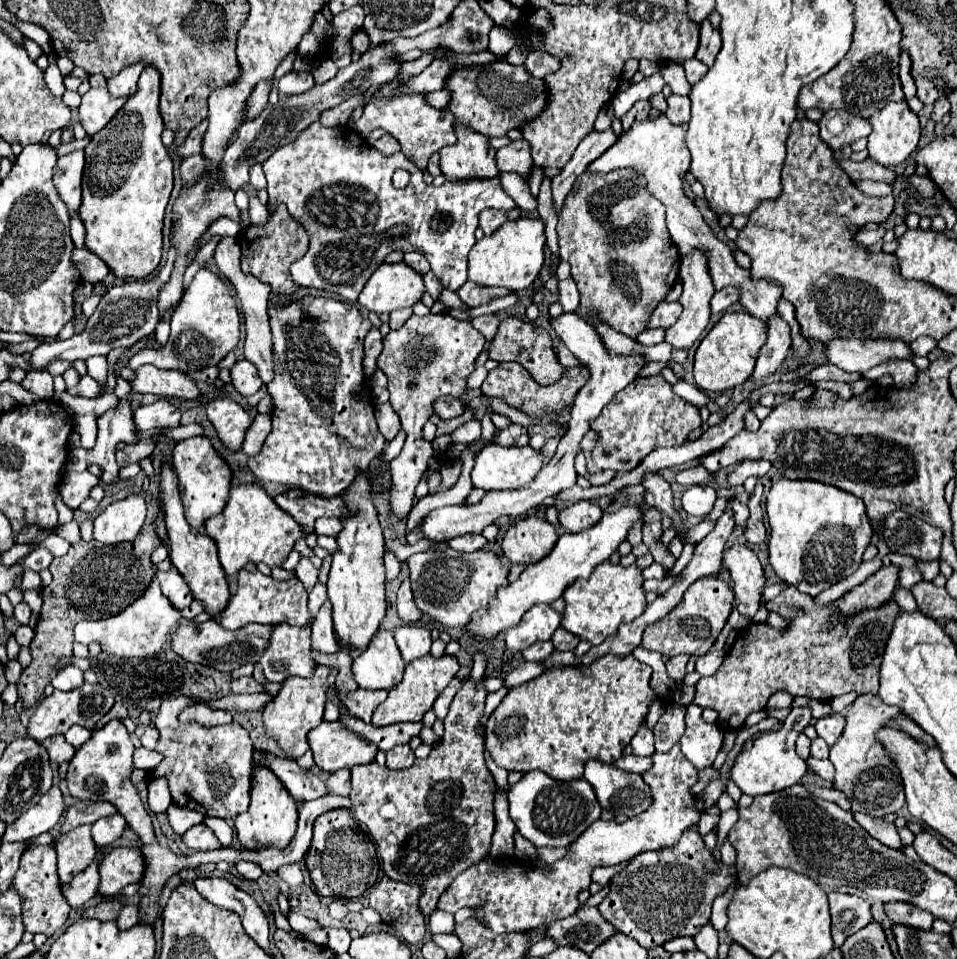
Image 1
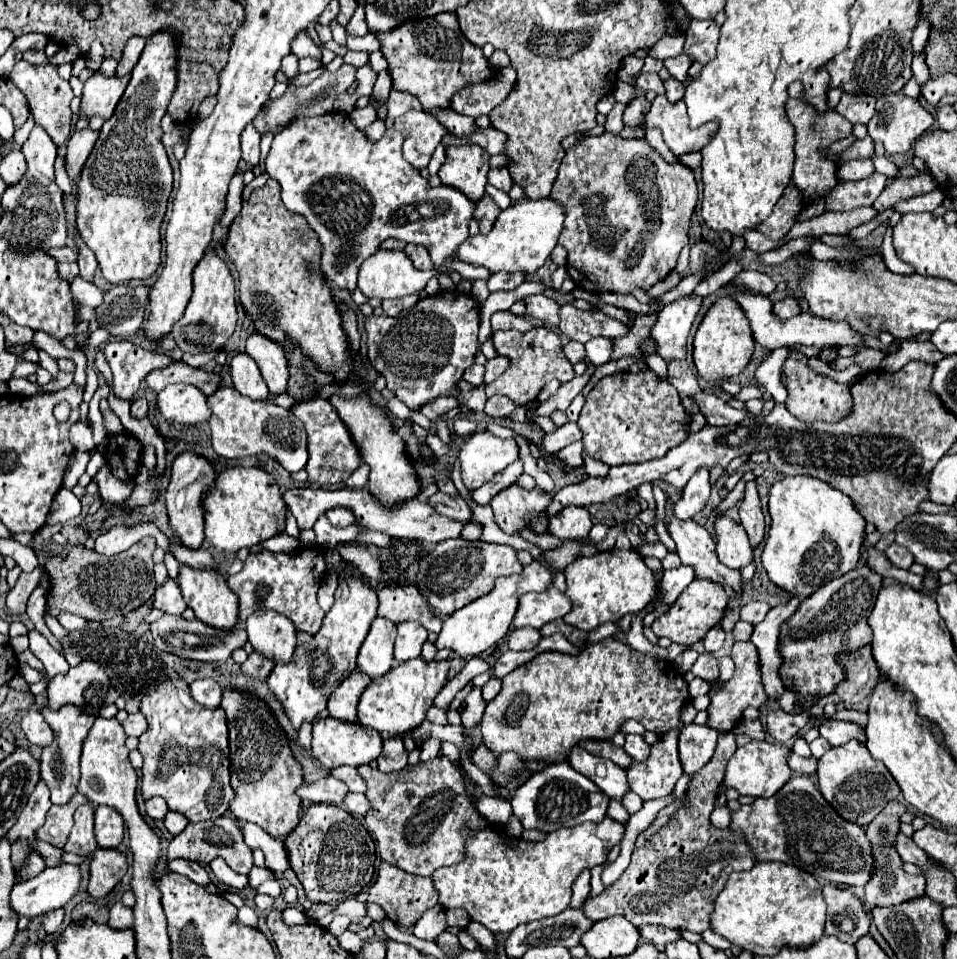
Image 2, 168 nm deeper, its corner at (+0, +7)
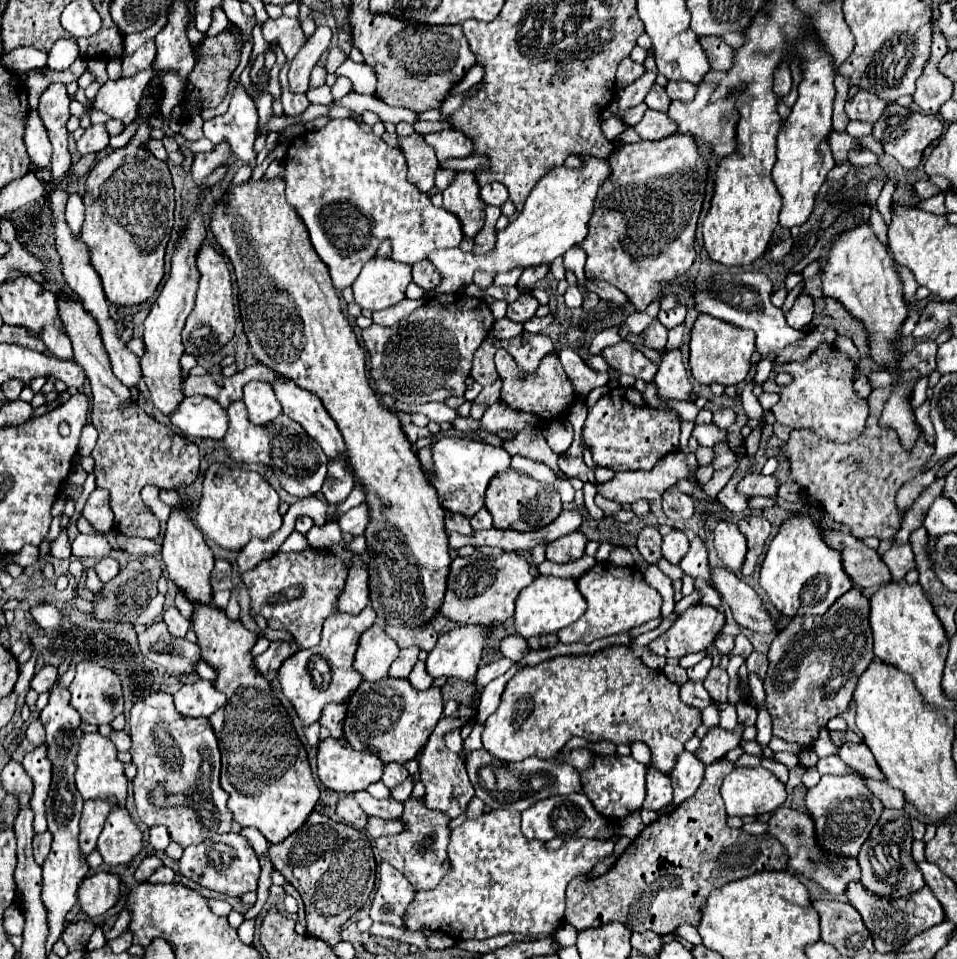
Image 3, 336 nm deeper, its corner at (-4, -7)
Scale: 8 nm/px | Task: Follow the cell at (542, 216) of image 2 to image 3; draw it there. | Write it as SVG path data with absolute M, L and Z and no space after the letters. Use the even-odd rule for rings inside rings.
M582 156L582 164L578 168L570 168L564 164L554 166L546 176L536 182L536 186L526 198L520 216L510 222L506 230L498 232L494 252L488 252L486 256L474 256L472 252L462 252L460 248L430 252L426 258L430 258L430 262L442 272L442 284L432 290L424 290L411 282L406 290L406 298L420 299L427 293L439 296L442 292L456 292L460 284L472 282L472 274L476 270L500 274L512 268L530 268L542 262L552 262L556 256L562 256L566 250L574 248L586 238L596 194L600 186L610 178L610 172L610 164L594 156Z

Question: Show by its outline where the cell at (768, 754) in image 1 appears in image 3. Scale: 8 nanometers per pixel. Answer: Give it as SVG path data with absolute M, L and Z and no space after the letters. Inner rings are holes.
M734 768L720 788L728 816L774 812L786 800L784 784L766 768Z

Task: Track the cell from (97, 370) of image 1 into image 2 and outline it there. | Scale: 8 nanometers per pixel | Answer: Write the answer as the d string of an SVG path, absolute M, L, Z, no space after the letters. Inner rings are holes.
M74 452L74 458L70 458L70 466L66 468L66 478L64 478L66 486L70 488L76 486L78 478L86 472L86 464L90 462L90 456L92 452Z

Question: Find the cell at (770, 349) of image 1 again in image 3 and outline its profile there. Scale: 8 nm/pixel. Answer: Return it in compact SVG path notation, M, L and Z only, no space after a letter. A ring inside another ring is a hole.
M804 292L804 294L800 294L800 296L796 298L792 310L790 310L788 316L786 316L786 322L790 324L790 328L800 330L802 326L810 324L812 314L814 314L814 302L812 302L812 296Z

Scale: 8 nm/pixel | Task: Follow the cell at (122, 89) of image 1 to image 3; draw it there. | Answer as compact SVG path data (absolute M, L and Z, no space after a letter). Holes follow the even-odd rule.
M148 40L132 56L124 58L124 62L122 62L122 76L130 76L134 72L150 68L154 58L156 58L156 46L154 46L154 40Z

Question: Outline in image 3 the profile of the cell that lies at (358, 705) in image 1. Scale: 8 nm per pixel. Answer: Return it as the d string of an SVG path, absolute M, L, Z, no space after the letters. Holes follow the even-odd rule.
M326 704L320 716L320 726L326 726L332 738L342 738L344 716L346 716L346 704Z

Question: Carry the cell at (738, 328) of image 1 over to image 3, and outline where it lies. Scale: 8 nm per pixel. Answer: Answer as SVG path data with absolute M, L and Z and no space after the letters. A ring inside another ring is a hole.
M700 314L690 332L690 372L700 384L722 384L734 386L744 382L750 370L750 356L754 352L754 332L726 324L714 316Z

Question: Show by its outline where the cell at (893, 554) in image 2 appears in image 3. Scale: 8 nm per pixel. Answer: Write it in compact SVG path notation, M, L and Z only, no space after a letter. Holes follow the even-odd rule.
M892 544L882 560L892 574L892 580L902 580L906 572L914 568L914 554L910 552L910 544Z

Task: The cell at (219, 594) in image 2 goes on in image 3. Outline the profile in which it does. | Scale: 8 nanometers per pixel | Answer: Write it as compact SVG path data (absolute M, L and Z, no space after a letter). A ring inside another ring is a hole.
M214 606L196 608L194 618L192 618L192 630L198 636L202 660L216 670L214 688L226 694L226 704L210 716L210 724L214 728L218 748L222 754L220 786L230 796L228 808L240 826L254 826L266 836L268 842L278 844L306 822L306 818L310 816L310 812L314 810L320 798L320 790L312 778L306 750L302 742L298 740L298 734L294 732L294 726L292 726L292 720L286 708L272 694L270 682L254 668L254 656L250 654L250 650L256 644L258 636L246 630L242 622L232 622L222 610Z

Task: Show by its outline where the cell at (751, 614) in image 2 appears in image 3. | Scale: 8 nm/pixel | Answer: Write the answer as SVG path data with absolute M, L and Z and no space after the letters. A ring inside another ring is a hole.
M739 634L735 637L735 646L730 653L730 657L739 655L747 659L747 657L753 652L753 646L750 645L750 642L746 642L746 637L744 635ZM745 643L748 643L746 645Z

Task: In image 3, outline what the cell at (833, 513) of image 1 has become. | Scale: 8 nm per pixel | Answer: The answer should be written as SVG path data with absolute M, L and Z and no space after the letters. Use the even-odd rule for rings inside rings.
M800 514L790 516L772 538L762 562L760 586L776 610L788 618L822 616L844 592L852 588L850 578L842 572L838 552L824 544L822 528L812 518Z

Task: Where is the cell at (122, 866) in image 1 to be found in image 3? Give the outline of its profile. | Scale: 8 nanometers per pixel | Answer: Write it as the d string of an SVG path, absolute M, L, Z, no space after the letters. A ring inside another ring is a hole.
M96 872L86 876L78 888L78 904L90 916L96 918L110 910L120 898L120 878L110 872Z

